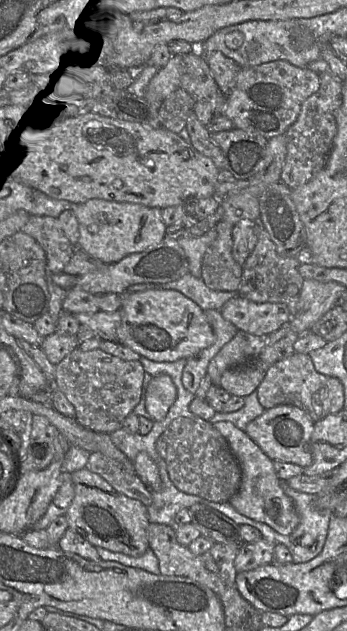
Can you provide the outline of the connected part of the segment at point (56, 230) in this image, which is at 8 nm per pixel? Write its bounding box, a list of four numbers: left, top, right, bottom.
[21,215,76,273]

